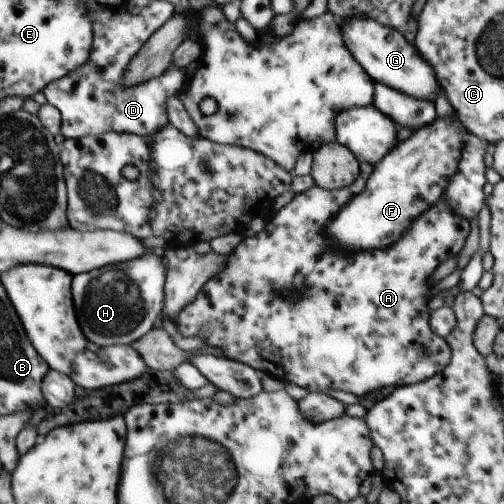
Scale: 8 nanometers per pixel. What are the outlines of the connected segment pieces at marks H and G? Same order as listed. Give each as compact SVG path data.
M149 249L132 262L76 274L75 308L87 338L99 347L119 347L130 346L150 333L154 320L162 316L165 309L166 265L162 252Z
M360 16L342 20L339 25L350 54L362 65L373 82L380 82L420 100L436 100L441 88L432 66L398 30L384 26L372 18Z

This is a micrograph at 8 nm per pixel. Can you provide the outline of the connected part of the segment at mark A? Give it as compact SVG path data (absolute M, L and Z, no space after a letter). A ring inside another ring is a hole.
M366 162L360 164L359 175L351 185L332 190L326 190L321 186L314 185L307 191L300 194L295 194L292 200L281 208L278 213L271 216L264 228L255 236L244 237L238 244L238 248L227 254L225 267L220 272L210 278L202 290L194 298L194 302L191 302L188 306L185 306L178 312L178 316L174 316L173 322L176 325L178 332L184 337L199 337L205 342L205 346L218 348L222 350L223 357L247 364L257 371L261 371L262 374L270 376L270 378L276 377L278 380L284 383L292 382L306 388L309 392L328 392L329 390L340 390L346 393L356 394L360 397L362 394L368 394L368 390L376 390L376 388L386 388L388 386L394 386L395 388L401 386L408 386L409 384L416 384L417 382L424 382L436 374L440 374L441 370L444 370L448 364L450 364L451 350L445 339L440 338L430 326L430 309L428 302L430 302L430 291L434 284L430 282L434 270L438 268L441 262L448 260L452 256L456 256L460 253L460 250L464 247L466 238L470 233L470 220L462 218L462 216L456 216L450 206L446 204L444 198L440 198L436 204L433 204L426 212L423 212L410 224L410 228L402 234L402 238L398 242L394 242L392 246L384 248L384 250L374 250L374 252L358 252L358 254L346 254L342 250L328 250L328 248L334 248L332 242L326 238L324 234L324 226L340 212L342 206L346 206L354 196L360 194L364 188L370 174L374 170L374 165ZM284 288L288 290L300 290L300 300L290 304L288 298L284 298L284 294L281 294Z

